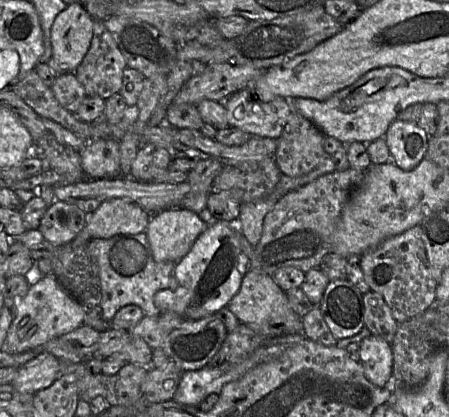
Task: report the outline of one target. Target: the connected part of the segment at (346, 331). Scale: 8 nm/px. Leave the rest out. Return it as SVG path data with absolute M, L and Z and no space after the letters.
M348 279L330 281L319 307L337 340L352 337L365 326L363 293Z

